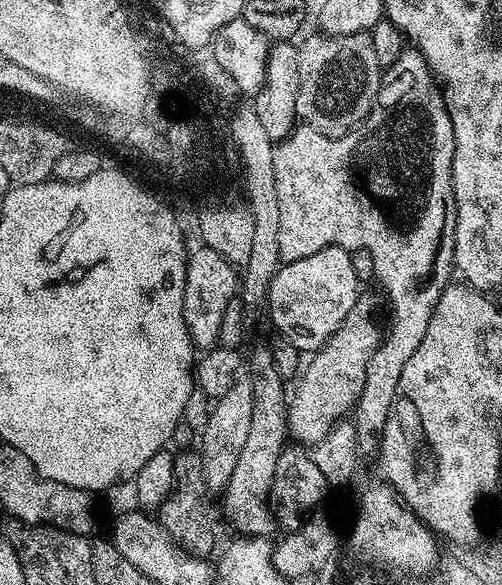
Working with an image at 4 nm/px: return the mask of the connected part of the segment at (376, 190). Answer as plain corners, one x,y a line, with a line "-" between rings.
414,49
406,50
392,61
388,71
386,68
386,78
382,80
375,103
371,106
371,112
360,122
363,123
360,127
358,124
348,135
333,139
330,135
321,133
317,129
299,125
286,139
275,143
273,177
277,185
277,209
279,210
277,245
279,246
279,258
283,263
301,261
301,257
309,257
309,253
328,249
346,249
351,243
363,243
363,239
375,239
375,231
387,231
387,239
391,239
391,223
387,223
387,219
383,219
383,215
379,215
379,211
375,211
375,207
395,207
395,223
399,223
399,227
407,227
407,223
411,223
411,231
415,231
415,227
423,227
423,223
427,223
427,227
431,227
431,231
454,231
455,217
454,214
449,213
449,208
453,203
451,198
451,170
455,152
453,125
443,100
440,84
428,69
422,53

